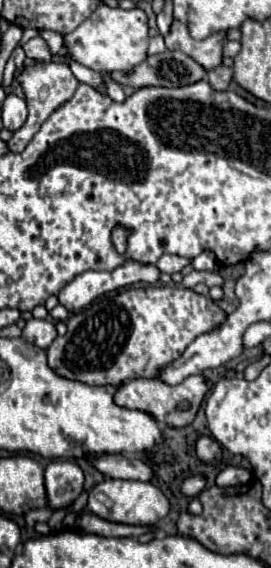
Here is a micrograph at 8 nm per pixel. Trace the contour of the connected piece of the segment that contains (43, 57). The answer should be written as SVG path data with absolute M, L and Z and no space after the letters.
M35 36L35 38L31 38L27 44L23 44L23 50L25 50L25 54L27 54L29 58L33 58L33 60L37 60L37 62L49 62L49 60L53 58L47 42L45 42L41 36Z

